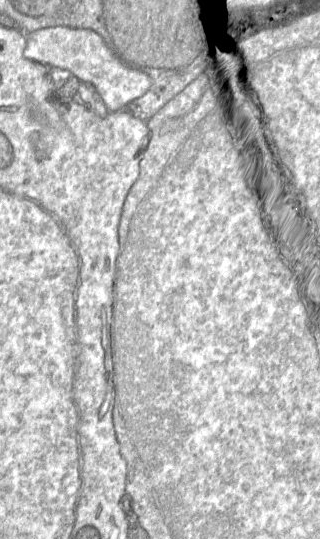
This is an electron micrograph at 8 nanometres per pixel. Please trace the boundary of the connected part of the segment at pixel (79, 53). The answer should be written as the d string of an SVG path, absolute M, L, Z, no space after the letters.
M52 27L26 34L24 57L32 62L65 71L82 83L91 84L109 112L126 109L130 102L144 95L151 86L147 74L123 62L111 45L107 45L100 35L89 29Z

